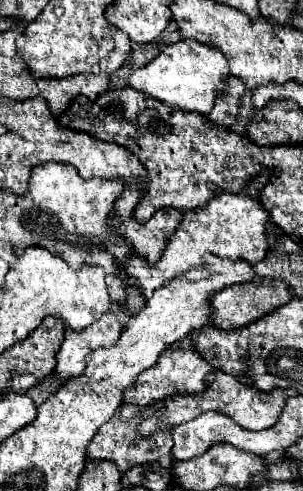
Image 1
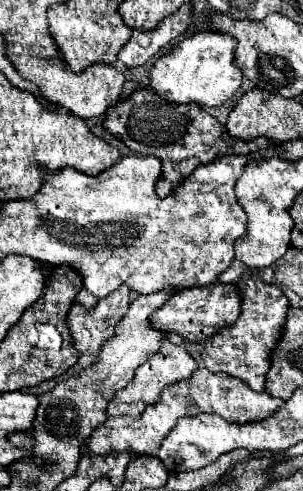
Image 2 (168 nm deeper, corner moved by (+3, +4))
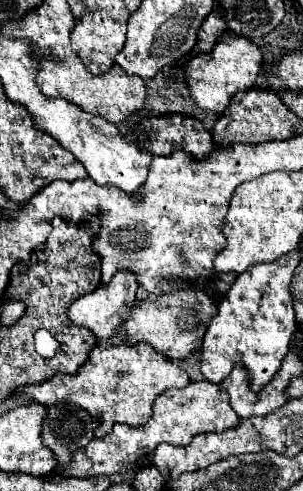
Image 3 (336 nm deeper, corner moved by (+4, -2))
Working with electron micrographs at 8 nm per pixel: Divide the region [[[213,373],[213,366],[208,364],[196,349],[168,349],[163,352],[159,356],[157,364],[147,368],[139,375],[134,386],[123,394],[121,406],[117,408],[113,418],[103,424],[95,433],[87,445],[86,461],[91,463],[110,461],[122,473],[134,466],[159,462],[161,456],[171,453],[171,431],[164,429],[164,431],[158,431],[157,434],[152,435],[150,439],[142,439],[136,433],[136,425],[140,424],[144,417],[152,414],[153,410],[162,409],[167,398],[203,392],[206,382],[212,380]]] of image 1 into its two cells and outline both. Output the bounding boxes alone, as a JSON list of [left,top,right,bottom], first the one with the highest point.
[[122,349,213,407],[86,401,171,473]]

